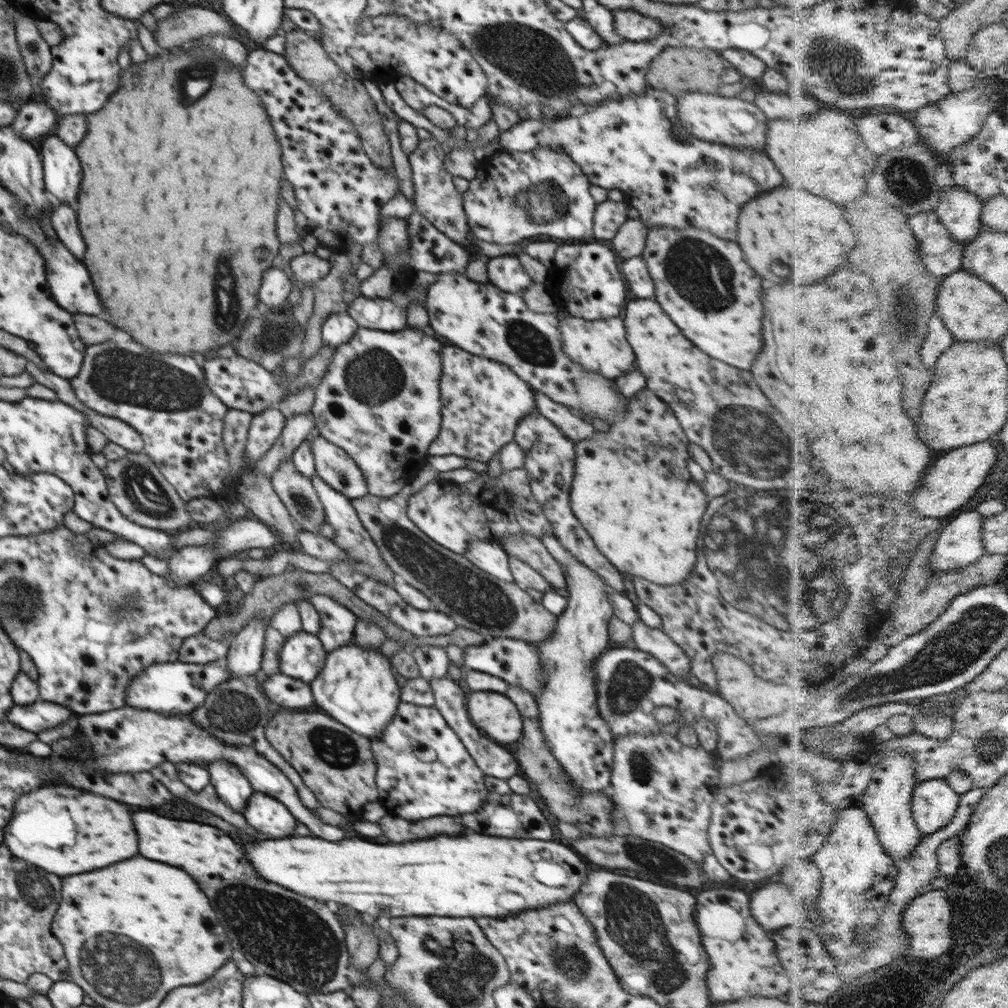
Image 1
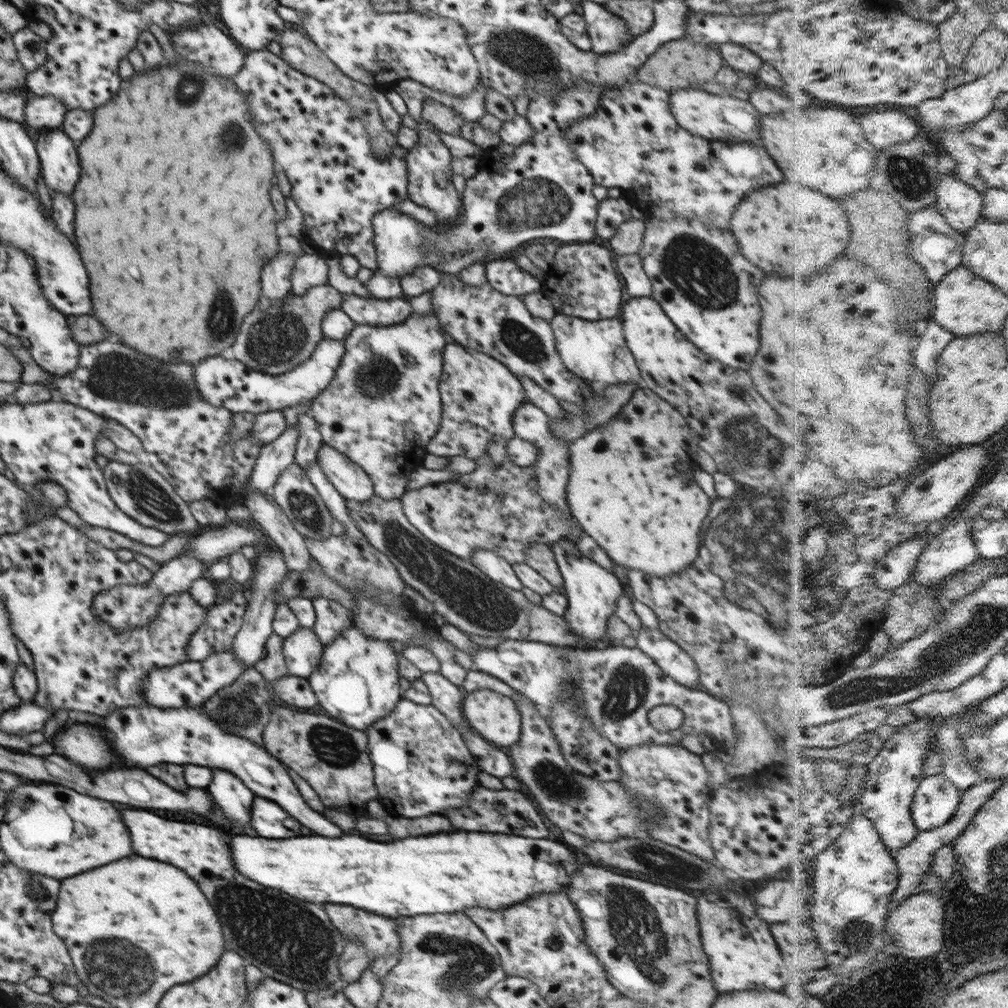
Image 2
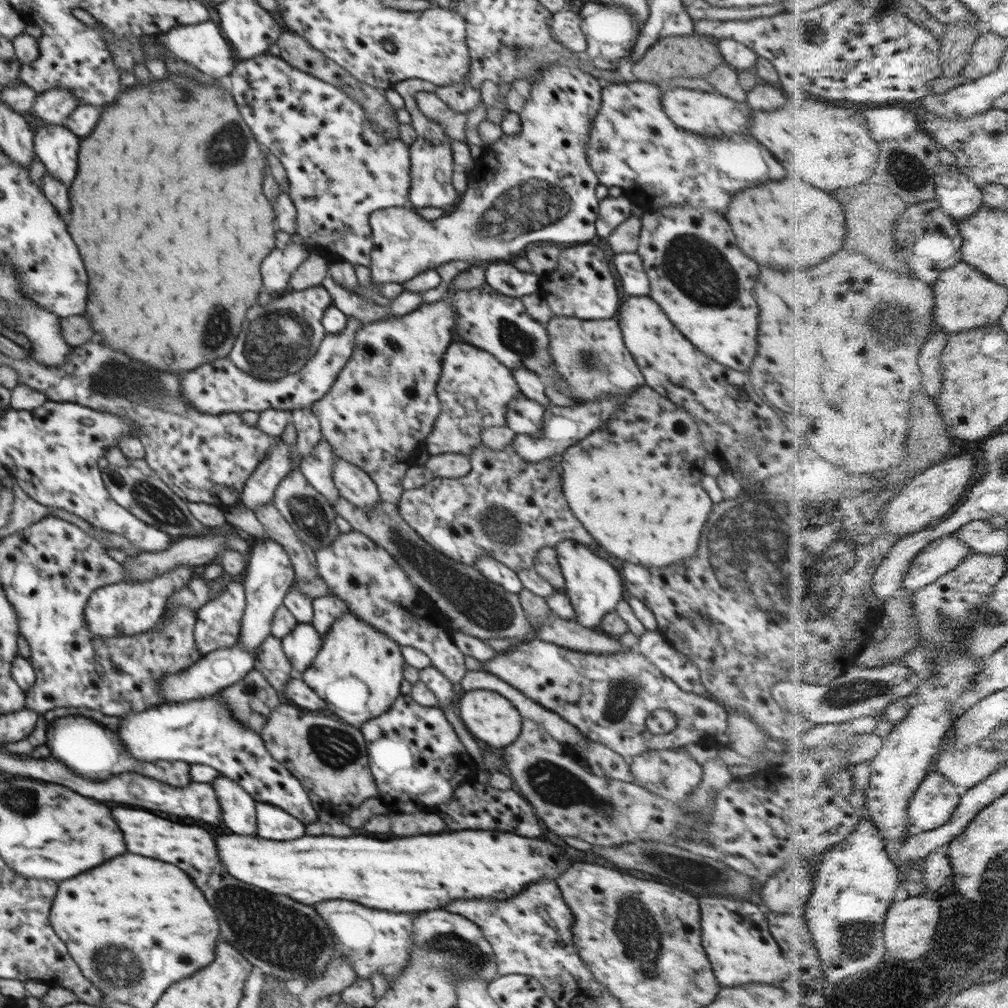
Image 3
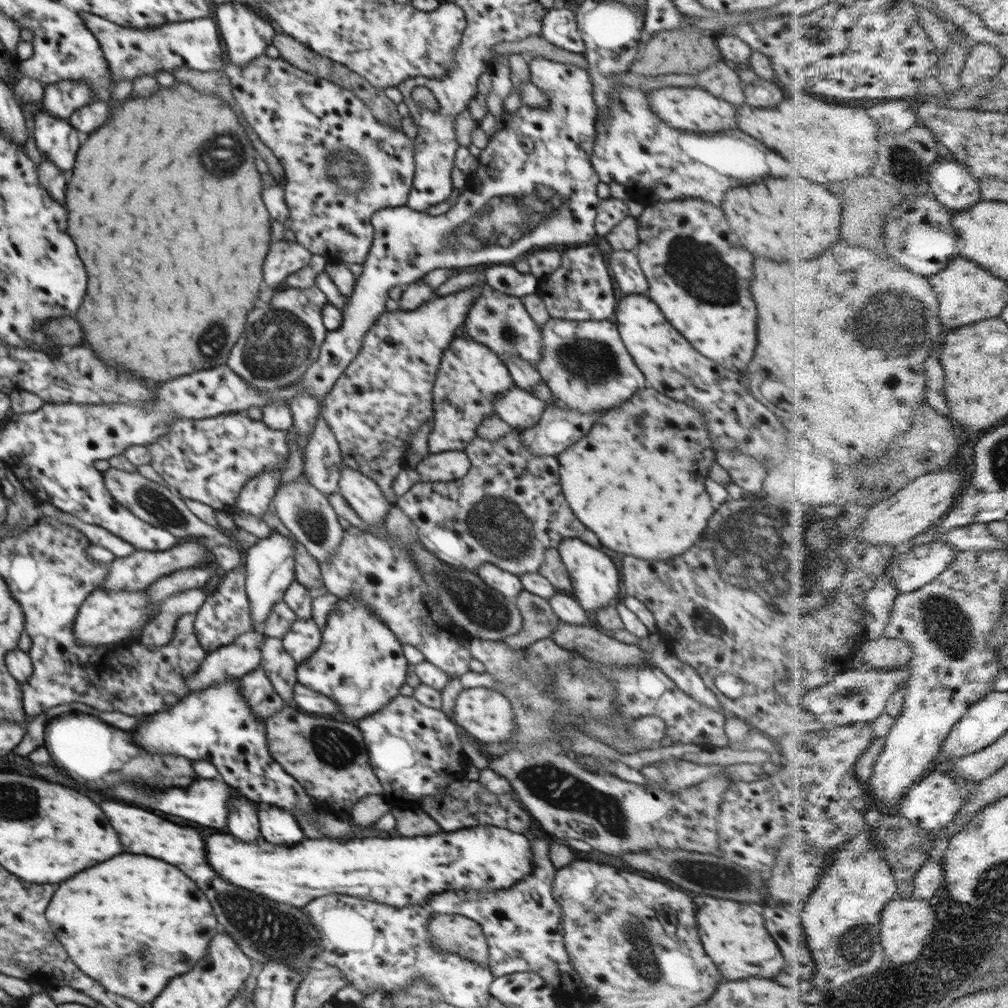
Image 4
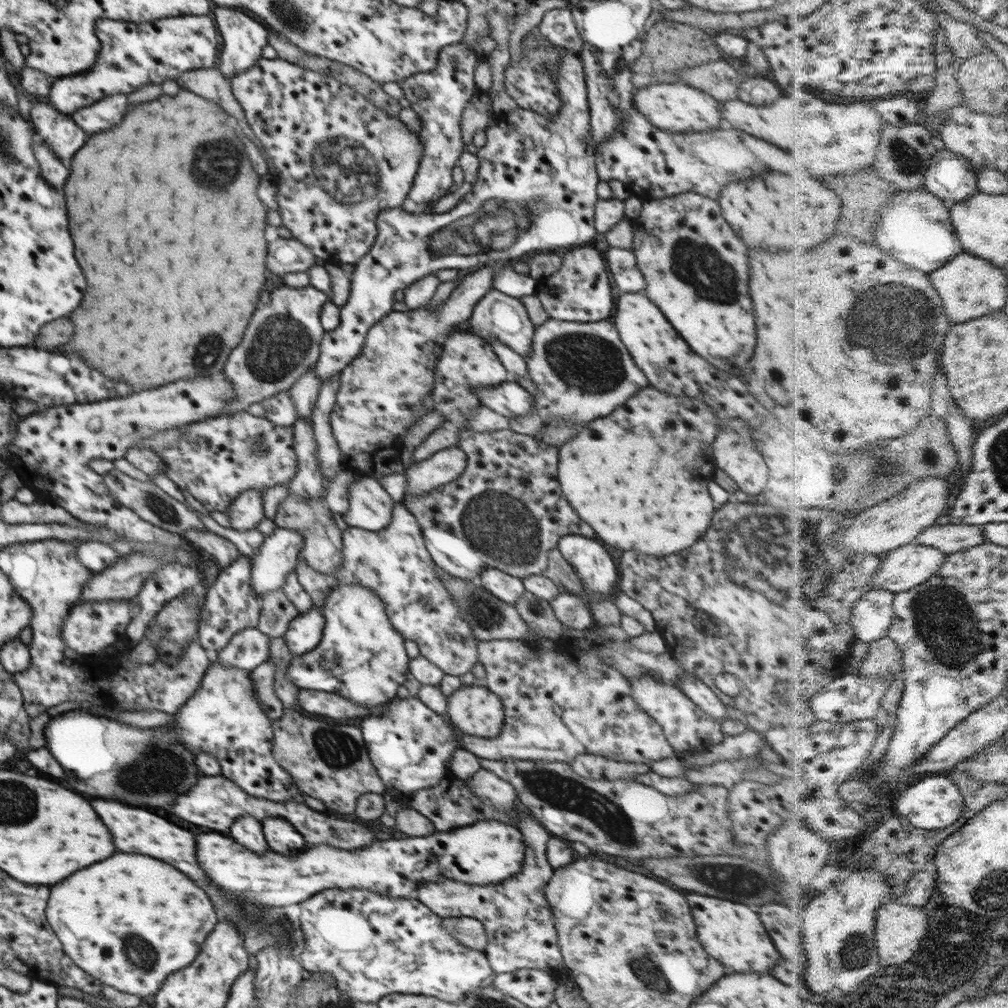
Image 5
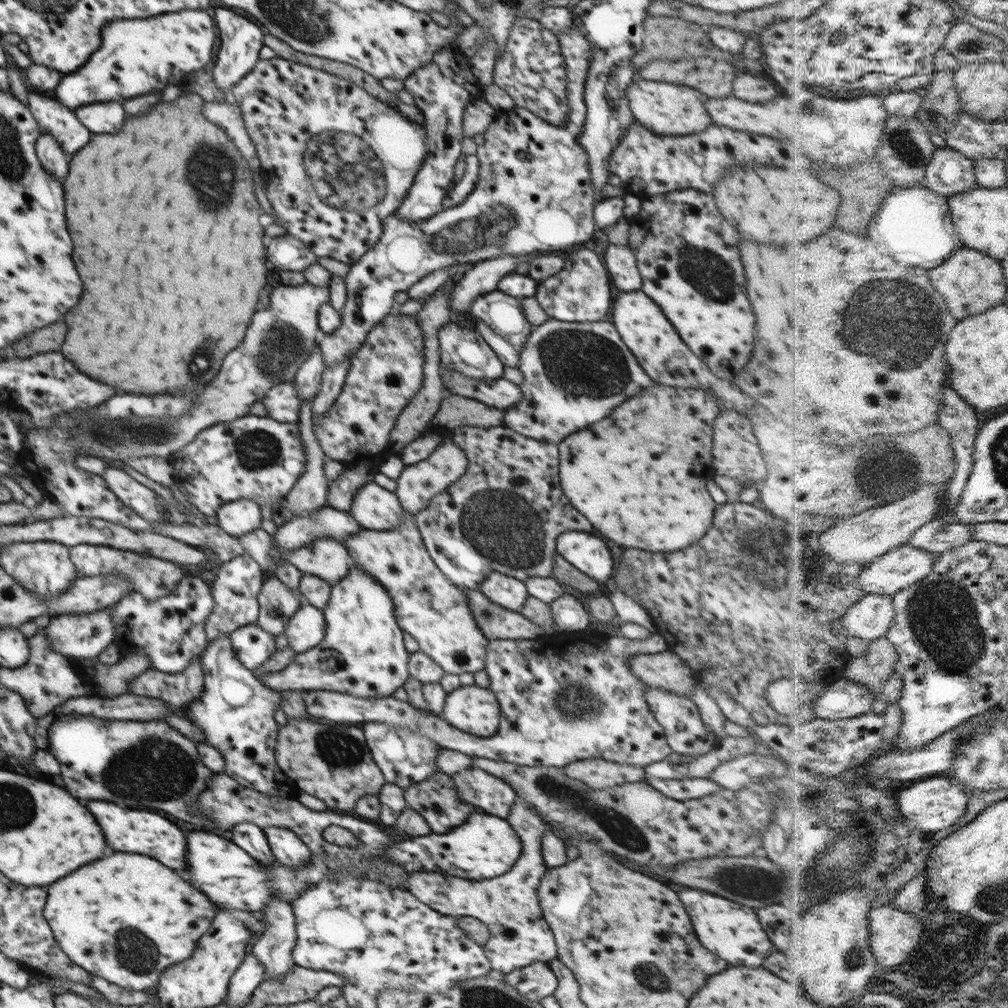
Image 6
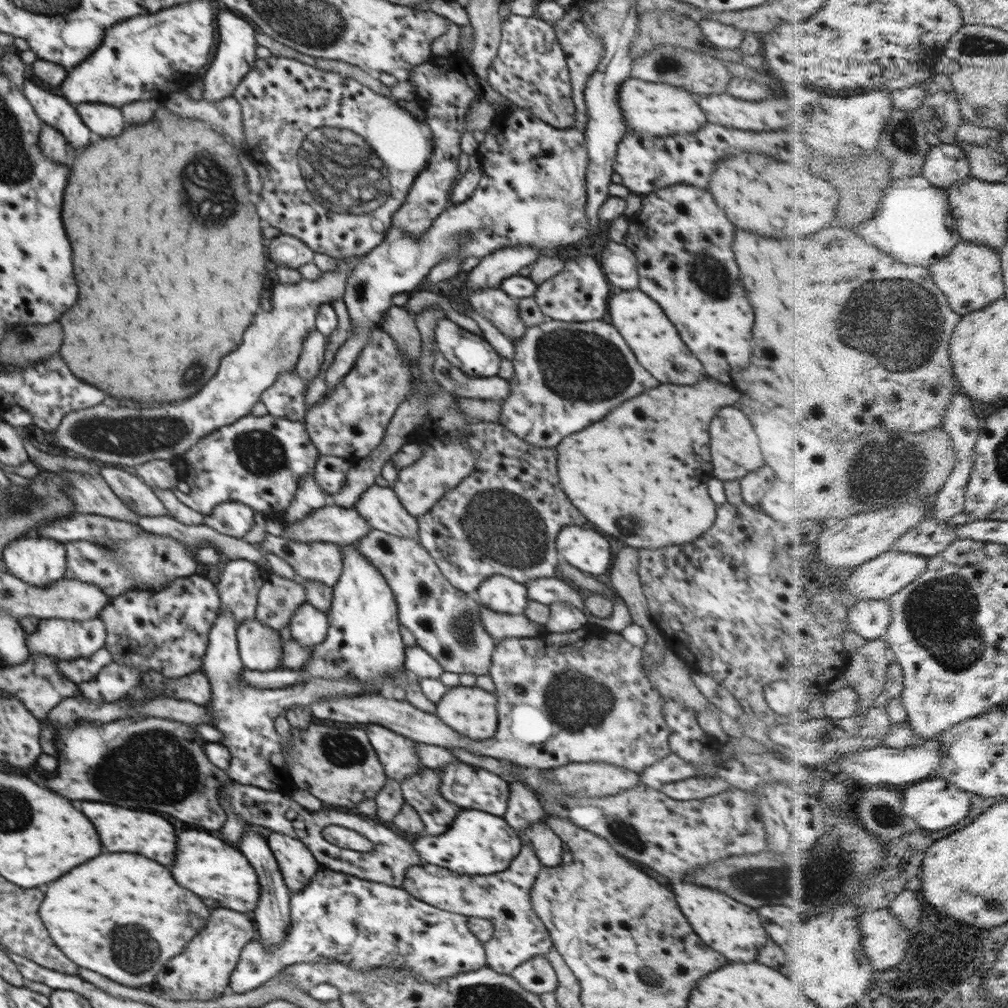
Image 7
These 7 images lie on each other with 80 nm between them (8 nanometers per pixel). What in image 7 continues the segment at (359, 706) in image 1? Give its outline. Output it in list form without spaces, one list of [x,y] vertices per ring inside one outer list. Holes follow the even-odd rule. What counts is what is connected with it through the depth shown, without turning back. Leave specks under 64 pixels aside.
[[[338,545],[341,550],[343,571],[338,582],[333,586],[333,597],[327,610],[329,623],[326,638],[317,644],[310,653],[309,659],[301,669],[278,669],[273,671],[257,671],[243,668],[241,677],[254,689],[282,689],[300,684],[311,678],[327,678],[334,680],[351,675],[368,686],[378,686],[379,680],[392,678],[393,674],[405,666],[405,648],[407,647],[399,632],[398,607],[392,589],[379,570],[354,547]]]

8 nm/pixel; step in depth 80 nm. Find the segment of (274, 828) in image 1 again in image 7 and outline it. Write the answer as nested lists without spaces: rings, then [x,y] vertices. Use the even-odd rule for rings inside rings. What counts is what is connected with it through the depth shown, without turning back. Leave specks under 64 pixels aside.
[[[272,830],[266,839],[285,885],[292,893],[302,890],[321,868],[310,849],[301,840]]]

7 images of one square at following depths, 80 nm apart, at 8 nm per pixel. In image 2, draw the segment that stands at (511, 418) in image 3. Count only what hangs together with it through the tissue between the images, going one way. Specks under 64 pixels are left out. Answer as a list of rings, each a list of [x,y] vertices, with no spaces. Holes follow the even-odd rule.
[[[529,401],[518,407],[512,421],[515,436],[523,438],[539,448],[537,459],[531,464],[538,480],[538,493],[542,495],[544,501],[548,502],[548,505],[556,506],[556,511],[560,513],[560,517],[568,517],[571,515],[566,502],[566,485],[568,485],[571,469],[570,444],[555,437],[551,423],[551,418],[546,416],[541,408]]]

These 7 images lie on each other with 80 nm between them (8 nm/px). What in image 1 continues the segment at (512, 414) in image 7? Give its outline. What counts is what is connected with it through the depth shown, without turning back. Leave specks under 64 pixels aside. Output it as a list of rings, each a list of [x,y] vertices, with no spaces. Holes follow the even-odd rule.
[[[565,317],[559,322],[559,329],[565,355],[585,371],[600,373],[604,378],[618,380],[636,367],[636,357],[627,339],[624,321],[620,317],[602,320]]]

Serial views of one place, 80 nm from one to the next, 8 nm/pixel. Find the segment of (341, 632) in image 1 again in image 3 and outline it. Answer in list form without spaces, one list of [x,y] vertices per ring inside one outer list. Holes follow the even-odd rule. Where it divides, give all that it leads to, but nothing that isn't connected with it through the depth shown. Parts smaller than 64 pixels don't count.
[[[332,594],[313,599],[313,620],[310,624],[324,638],[332,629],[332,623],[349,612],[347,604],[338,596]]]

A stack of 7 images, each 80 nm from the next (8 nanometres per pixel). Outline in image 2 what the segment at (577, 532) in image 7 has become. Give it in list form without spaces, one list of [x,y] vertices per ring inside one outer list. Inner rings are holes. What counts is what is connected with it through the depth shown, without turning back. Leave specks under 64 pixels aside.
[[[566,538],[553,543],[547,546],[554,553],[554,559],[563,576],[565,597],[569,602],[562,618],[568,623],[570,631],[578,634],[585,644],[597,644],[599,640],[607,639],[606,624],[615,612],[618,597],[622,595],[622,585],[614,573],[608,572],[592,559],[582,555]]]

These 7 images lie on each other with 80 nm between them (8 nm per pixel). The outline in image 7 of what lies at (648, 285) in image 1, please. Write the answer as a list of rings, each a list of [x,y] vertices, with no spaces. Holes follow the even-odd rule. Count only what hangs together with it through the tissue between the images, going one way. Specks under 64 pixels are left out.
[[[610,241],[602,253],[600,263],[607,282],[622,290],[638,288],[637,259],[635,252],[626,244]]]

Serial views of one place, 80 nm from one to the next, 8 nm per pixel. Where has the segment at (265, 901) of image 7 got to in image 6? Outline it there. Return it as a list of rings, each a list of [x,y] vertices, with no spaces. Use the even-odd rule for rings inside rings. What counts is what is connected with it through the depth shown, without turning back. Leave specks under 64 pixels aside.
[[[239,822],[233,826],[232,842],[236,842],[242,850],[246,850],[252,858],[260,864],[270,868],[274,862],[274,855],[269,847],[263,829],[251,822]],[[279,898],[269,900],[262,911],[265,912],[263,919],[267,924],[265,932],[254,944],[250,945],[249,950],[262,963],[262,967],[266,968],[266,981],[272,981],[272,979],[284,977],[288,971],[292,971],[292,968],[297,966],[292,956],[297,941],[296,921],[291,903]]]

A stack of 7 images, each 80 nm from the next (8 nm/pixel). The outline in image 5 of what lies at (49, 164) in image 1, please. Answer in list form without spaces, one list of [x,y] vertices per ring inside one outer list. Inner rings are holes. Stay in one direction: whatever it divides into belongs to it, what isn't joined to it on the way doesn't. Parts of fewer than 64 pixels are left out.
[[[34,103],[31,110],[31,123],[40,136],[40,142],[48,145],[50,151],[65,163],[84,146],[88,138],[88,134],[80,130],[70,116],[44,103]]]

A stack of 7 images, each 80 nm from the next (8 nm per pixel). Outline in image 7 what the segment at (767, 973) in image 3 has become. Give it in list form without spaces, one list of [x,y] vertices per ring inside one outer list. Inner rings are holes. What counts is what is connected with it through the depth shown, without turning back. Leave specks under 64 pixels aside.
[[[684,880],[676,886],[672,884],[671,891],[675,893],[675,899],[691,924],[693,931],[712,950],[726,956],[730,962],[754,962],[758,950],[766,944],[768,936],[764,932],[758,918],[757,909],[746,906],[720,890],[706,886],[686,883]]]

